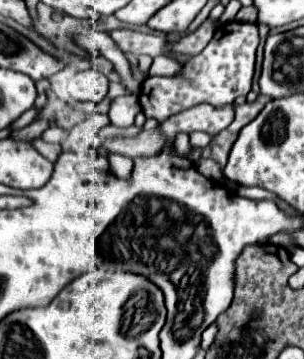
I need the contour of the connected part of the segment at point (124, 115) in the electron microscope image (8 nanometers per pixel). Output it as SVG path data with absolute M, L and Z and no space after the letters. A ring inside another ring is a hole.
M128 95L128 97L118 97L112 101L112 107L108 111L110 115L110 123L116 127L132 127L134 125L134 117L136 113L140 113L140 101L136 95Z

